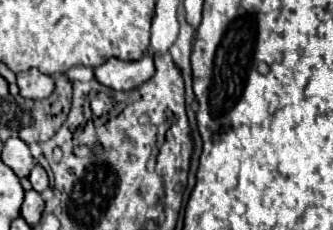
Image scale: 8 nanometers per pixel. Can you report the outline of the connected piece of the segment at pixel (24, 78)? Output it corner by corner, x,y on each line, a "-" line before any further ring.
29,69
17,75
17,85
21,89
21,95
27,99
45,99
53,93
53,77
41,73
39,69

